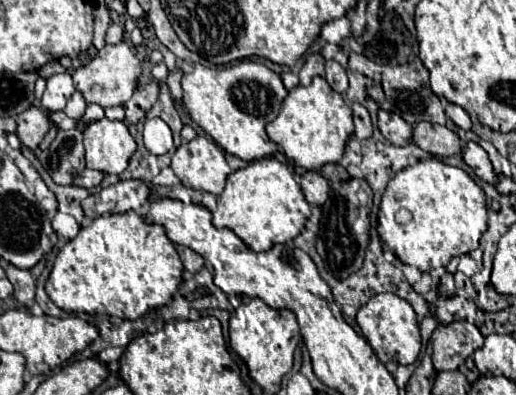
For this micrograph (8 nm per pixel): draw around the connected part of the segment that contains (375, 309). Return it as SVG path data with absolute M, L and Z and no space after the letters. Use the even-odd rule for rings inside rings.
M394 293L374 295L366 305L362 305L358 309L356 321L358 321L358 327L362 329L362 335L372 345L374 353L378 355L378 359L382 363L396 361L400 365L410 365L418 359L420 347L422 347L418 319L416 319L412 305L408 301L404 301L402 297L398 297Z

